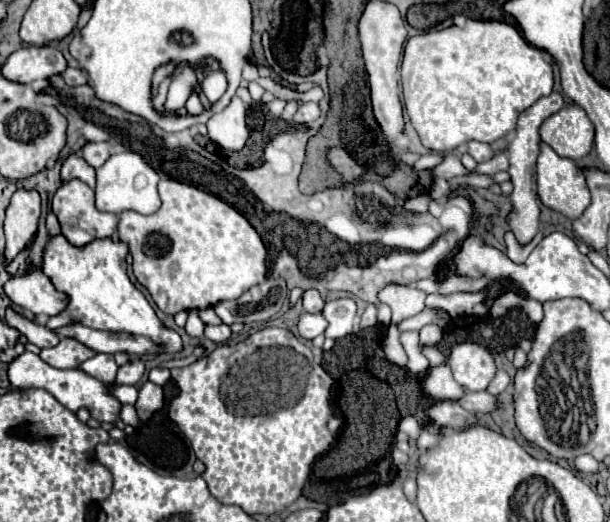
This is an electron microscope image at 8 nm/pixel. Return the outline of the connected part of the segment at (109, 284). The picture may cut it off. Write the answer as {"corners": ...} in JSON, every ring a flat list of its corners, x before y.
{"corners":[[64,235,50,237,42,253,42,271,48,275,48,279,58,291,68,293,70,303,66,311,62,311,56,317,50,317,48,327,58,329,68,325,70,321,78,321,92,329,146,335,152,341,162,343,166,347,164,351,168,353,180,351,182,349,180,335,162,325,146,297,130,283,126,275,126,255,128,245,124,241,112,241,110,237,94,239,82,247,72,245]]}

